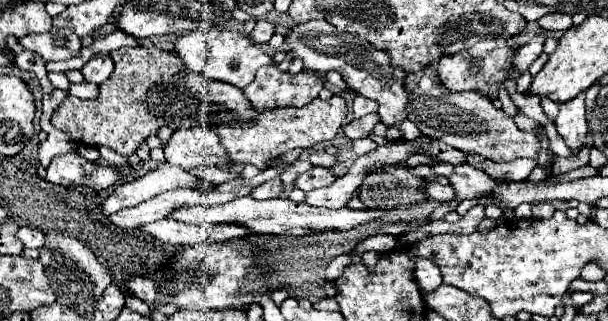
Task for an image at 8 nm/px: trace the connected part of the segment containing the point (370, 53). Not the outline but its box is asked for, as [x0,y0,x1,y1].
[286,21,408,127]

